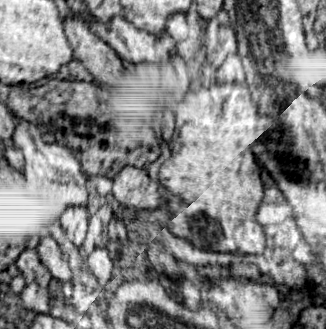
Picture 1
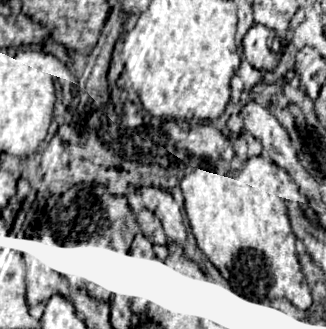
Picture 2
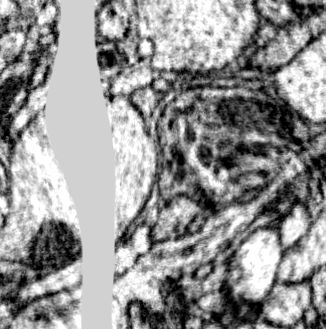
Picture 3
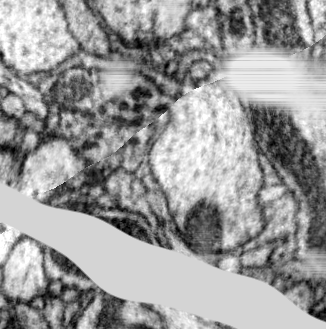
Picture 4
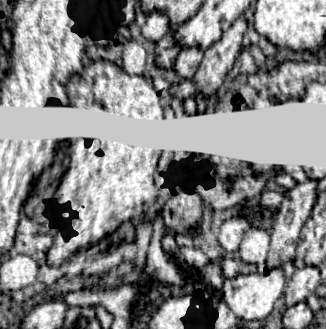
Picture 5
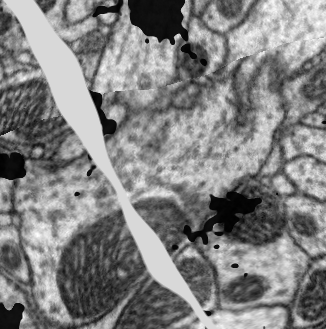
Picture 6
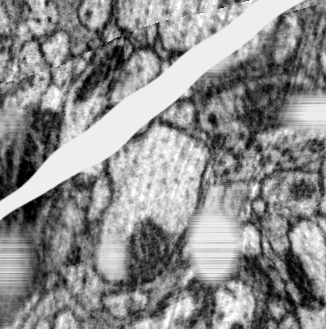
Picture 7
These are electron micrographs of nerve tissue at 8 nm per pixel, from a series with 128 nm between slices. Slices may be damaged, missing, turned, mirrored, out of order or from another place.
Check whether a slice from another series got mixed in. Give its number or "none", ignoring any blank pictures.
6

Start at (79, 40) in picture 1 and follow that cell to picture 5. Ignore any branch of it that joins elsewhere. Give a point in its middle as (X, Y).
(219, 59)

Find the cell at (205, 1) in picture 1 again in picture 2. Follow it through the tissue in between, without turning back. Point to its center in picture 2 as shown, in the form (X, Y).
(263, 49)

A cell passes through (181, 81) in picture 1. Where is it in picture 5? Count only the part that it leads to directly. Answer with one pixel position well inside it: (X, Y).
(166, 54)

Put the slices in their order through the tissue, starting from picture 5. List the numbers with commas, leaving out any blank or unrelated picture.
5, 1, 4, 3, 7, 2

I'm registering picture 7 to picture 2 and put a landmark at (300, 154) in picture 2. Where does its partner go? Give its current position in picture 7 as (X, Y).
(90, 112)

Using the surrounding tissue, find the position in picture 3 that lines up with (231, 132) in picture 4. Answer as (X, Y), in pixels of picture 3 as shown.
(36, 139)

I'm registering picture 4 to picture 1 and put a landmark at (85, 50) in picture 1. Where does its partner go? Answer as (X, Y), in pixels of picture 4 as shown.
(94, 43)

